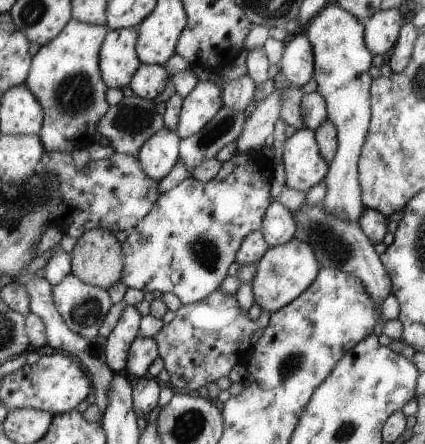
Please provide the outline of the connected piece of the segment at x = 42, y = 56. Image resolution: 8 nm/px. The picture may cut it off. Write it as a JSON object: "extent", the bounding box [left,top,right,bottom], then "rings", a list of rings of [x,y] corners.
{"extent":[26,18,110,153],"rings":[[[72,18],[55,38],[40,46],[39,51],[32,56],[26,83],[43,107],[43,126],[39,140],[46,151],[72,153],[75,149],[89,146],[98,140],[97,124],[110,108],[106,100],[108,86],[103,82],[99,68],[100,48],[107,33],[106,26],[93,26]]]}

